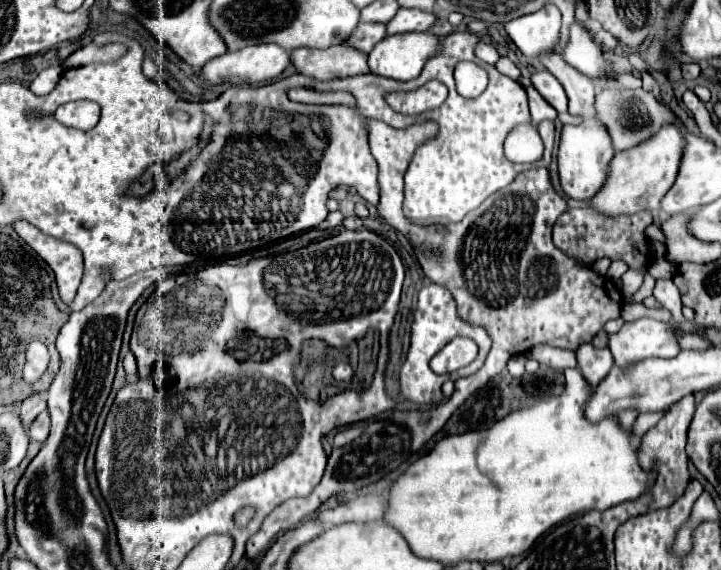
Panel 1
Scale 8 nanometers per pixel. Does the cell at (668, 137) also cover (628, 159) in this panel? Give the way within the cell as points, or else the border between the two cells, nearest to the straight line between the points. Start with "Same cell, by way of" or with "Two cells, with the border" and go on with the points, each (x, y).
Same cell, by way of (649, 157)

